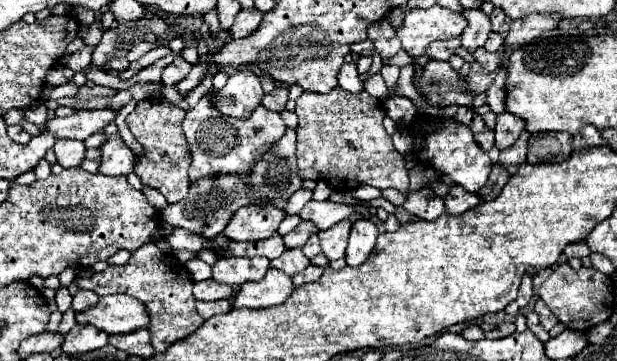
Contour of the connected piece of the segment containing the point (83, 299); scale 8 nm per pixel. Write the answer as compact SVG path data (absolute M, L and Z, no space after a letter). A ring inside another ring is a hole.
M78 290L76 296L74 296L74 300L72 300L72 308L74 308L76 312L84 312L84 310L92 308L98 298L100 298L100 296L98 296L96 292L92 292L92 290Z

